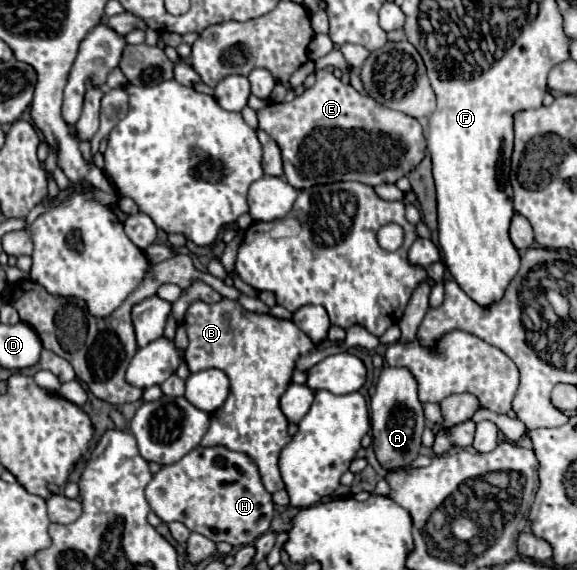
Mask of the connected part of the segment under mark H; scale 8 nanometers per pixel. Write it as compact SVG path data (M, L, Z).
M199 446L179 462L161 466L145 488L145 498L163 522L181 522L191 532L199 532L213 542L229 542L235 548L249 546L263 536L271 526L275 510L253 460L223 446Z

